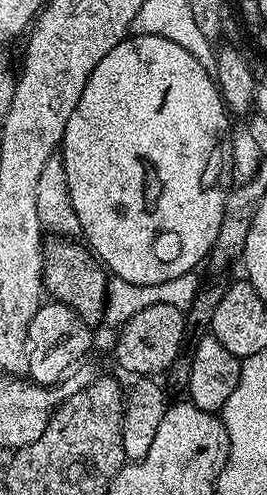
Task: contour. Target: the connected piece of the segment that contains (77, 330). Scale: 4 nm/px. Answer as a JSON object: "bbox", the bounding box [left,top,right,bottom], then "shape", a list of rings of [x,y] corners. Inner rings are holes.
{"bbox":[26,301,93,386],"shape":[[[45,301],[34,312],[26,336],[26,354],[30,356],[27,377],[40,386],[55,386],[75,367],[83,363],[92,346],[93,331],[66,304]]]}

